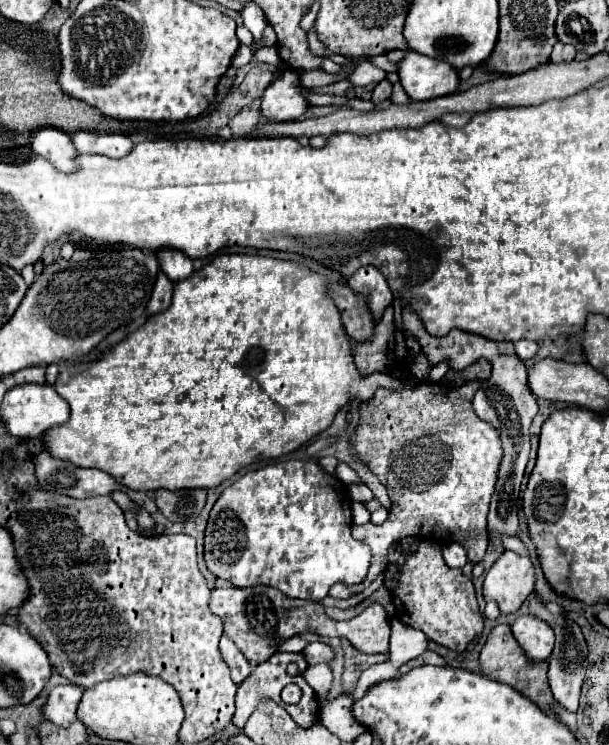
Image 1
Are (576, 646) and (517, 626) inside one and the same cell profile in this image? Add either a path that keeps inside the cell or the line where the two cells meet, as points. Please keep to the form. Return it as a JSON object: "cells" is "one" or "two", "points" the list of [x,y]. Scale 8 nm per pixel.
{"cells":"two","points":[[530,614],[539,617],[553,629],[555,645],[547,661]]}

